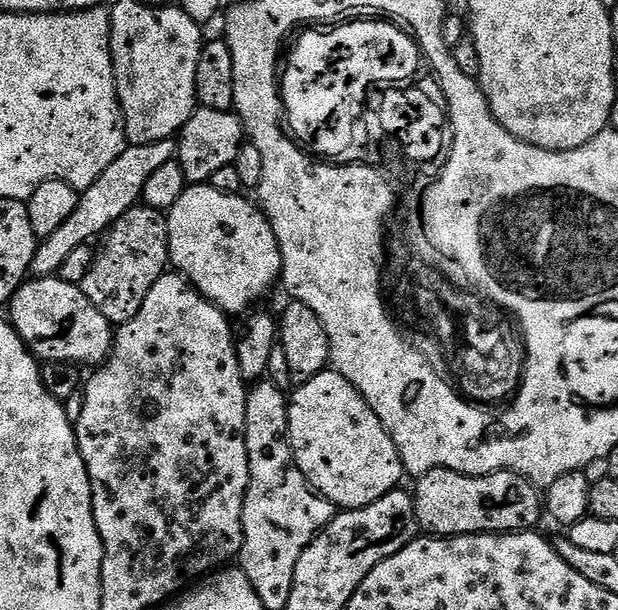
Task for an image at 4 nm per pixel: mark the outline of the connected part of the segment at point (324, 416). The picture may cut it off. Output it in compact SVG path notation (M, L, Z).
M334 370L318 373L291 393L288 441L296 465L312 489L340 510L378 502L378 498L397 491L400 479L406 476L402 458L378 414L370 410L355 386Z

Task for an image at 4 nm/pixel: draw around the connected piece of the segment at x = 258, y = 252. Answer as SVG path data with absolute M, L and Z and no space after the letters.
M211 183L194 184L184 189L182 198L178 198L178 202L174 202L166 214L171 267L195 286L210 303L232 318L255 309L259 305L256 303L282 280L282 254L278 238L274 238L274 230L267 216L253 201L252 204L244 194L226 194L222 190L214 190Z

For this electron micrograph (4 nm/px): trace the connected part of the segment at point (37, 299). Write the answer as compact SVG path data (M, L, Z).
M59 275L25 279L9 302L6 316L24 345L41 362L99 366L112 355L113 324L86 298L80 285L66 282Z

